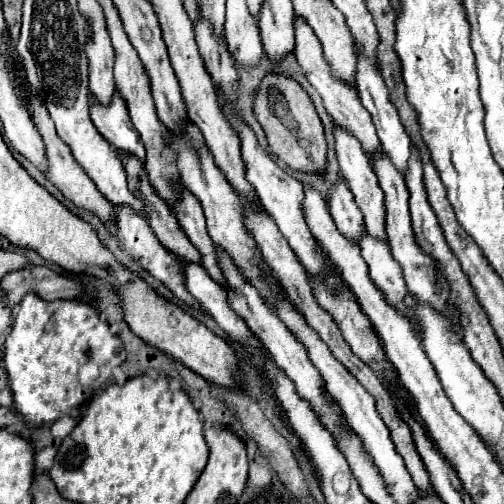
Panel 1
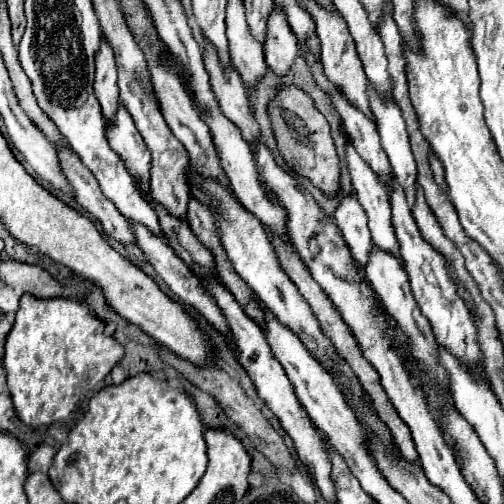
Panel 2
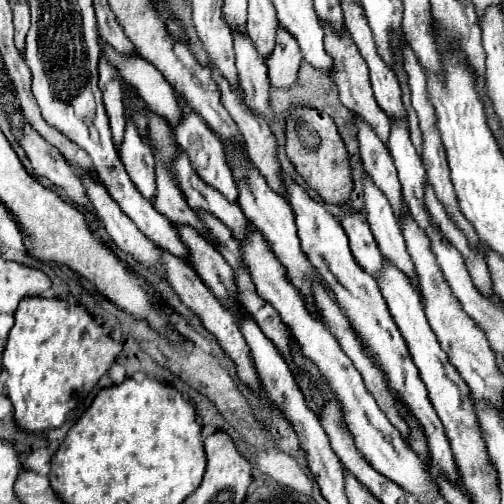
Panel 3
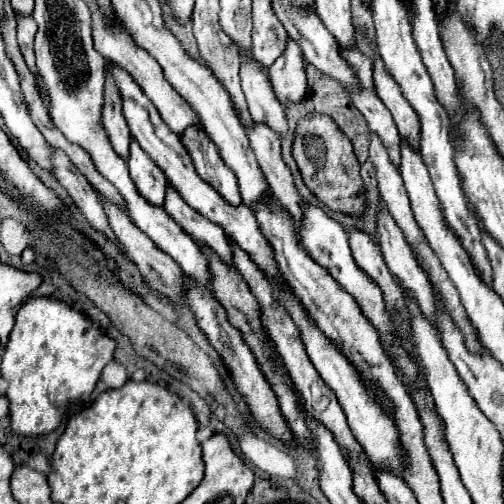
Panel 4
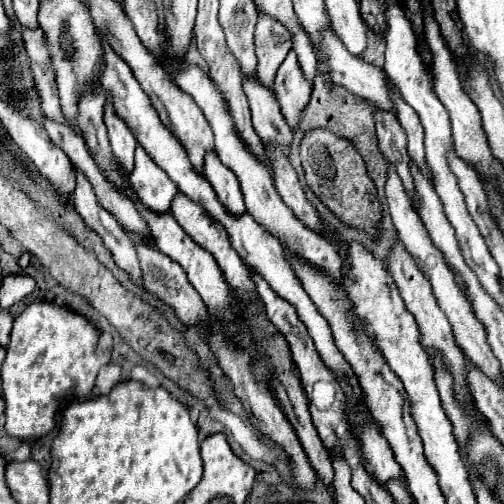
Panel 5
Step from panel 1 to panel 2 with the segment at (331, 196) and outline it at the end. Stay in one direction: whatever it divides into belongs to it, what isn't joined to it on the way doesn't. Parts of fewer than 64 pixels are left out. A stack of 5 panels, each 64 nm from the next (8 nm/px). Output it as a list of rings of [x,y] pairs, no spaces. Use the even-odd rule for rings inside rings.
[[[344,194],[338,200],[338,206],[334,210],[334,224],[342,232],[352,256],[360,260],[360,264],[366,264],[368,248],[372,248],[370,230],[366,226],[366,214],[362,206],[358,204],[354,194]]]

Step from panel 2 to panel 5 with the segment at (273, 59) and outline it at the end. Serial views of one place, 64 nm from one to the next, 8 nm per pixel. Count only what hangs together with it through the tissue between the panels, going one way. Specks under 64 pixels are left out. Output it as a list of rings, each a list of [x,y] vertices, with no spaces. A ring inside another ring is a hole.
[[[288,52],[274,76],[274,94],[290,128],[298,124],[302,108],[308,104],[312,86],[306,80],[294,52]]]

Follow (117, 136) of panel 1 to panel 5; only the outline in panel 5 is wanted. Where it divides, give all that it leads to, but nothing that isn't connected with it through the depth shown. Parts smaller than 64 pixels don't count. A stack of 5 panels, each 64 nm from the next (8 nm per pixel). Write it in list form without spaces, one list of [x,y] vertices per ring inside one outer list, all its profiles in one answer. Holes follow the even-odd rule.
[[[136,146],[134,170],[130,174],[130,184],[134,186],[142,204],[154,212],[168,212],[172,196],[178,194],[176,184],[166,176],[162,168],[158,168],[152,158],[146,156],[144,148]]]

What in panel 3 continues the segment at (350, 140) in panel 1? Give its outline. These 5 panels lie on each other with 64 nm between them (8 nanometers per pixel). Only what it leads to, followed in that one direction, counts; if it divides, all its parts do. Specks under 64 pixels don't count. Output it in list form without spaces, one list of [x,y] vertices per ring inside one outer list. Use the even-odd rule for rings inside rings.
[[[366,170],[362,176],[362,192],[364,192],[364,206],[366,206],[370,230],[374,232],[374,238],[382,256],[392,260],[392,264],[396,264],[416,286],[416,276],[412,276],[412,262],[408,260],[404,238],[400,236],[400,226],[396,224],[398,218],[396,214],[392,214],[392,206],[388,198],[372,182]]]

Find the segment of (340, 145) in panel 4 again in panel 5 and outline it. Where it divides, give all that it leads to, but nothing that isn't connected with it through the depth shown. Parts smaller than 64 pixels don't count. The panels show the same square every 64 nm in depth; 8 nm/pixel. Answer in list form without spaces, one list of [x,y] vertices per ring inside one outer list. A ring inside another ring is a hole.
[[[328,128],[308,130],[300,142],[300,160],[306,172],[306,184],[310,190],[346,224],[366,230],[368,234],[376,232],[380,220],[380,206],[376,200],[376,190],[372,180],[366,174],[362,156],[356,152],[350,140],[336,136]]]

